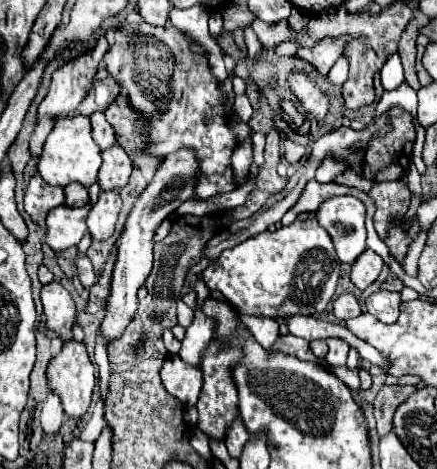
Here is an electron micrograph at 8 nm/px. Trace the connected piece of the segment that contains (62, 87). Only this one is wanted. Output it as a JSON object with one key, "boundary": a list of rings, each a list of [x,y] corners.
{"boundary":[[[101,35],[93,49],[83,51],[81,55],[71,57],[65,65],[61,65],[53,73],[53,81],[47,97],[39,105],[39,117],[45,117],[45,115],[59,117],[61,113],[73,115],[77,105],[87,95],[93,83],[97,65],[103,59],[105,51],[107,51],[107,39],[105,35]]]}

